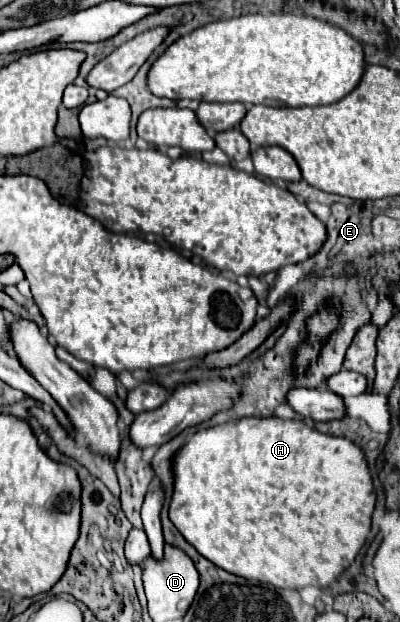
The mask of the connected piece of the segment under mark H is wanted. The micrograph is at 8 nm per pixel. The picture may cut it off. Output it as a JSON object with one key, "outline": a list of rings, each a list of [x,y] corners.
{"outline":[[[243,418],[239,422],[229,422],[229,424],[201,430],[183,446],[183,450],[177,452],[173,460],[173,470],[175,470],[175,490],[169,506],[169,518],[175,524],[175,528],[201,556],[211,560],[215,566],[247,580],[259,580],[263,584],[271,584],[275,588],[287,588],[287,590],[299,590],[305,586],[329,588],[355,562],[359,550],[363,548],[371,532],[371,516],[373,516],[377,496],[375,496],[371,468],[367,464],[363,450],[347,438],[321,434],[309,424],[305,424],[303,420]]]}

